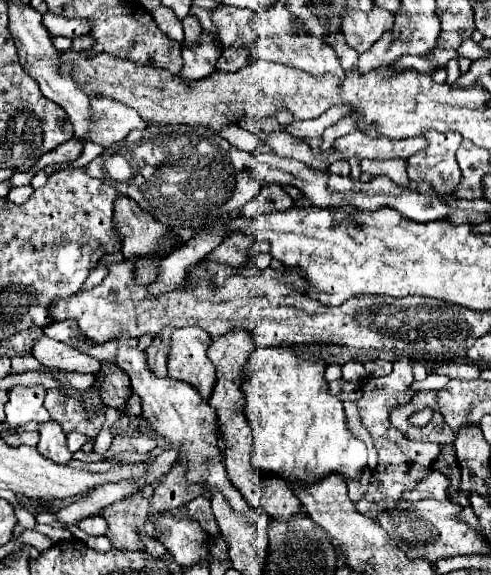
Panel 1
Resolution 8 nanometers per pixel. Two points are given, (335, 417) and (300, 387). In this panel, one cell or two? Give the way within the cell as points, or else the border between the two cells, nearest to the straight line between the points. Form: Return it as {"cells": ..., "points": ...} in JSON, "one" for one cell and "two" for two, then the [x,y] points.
{"cells":"one","points":[[317,404]]}

